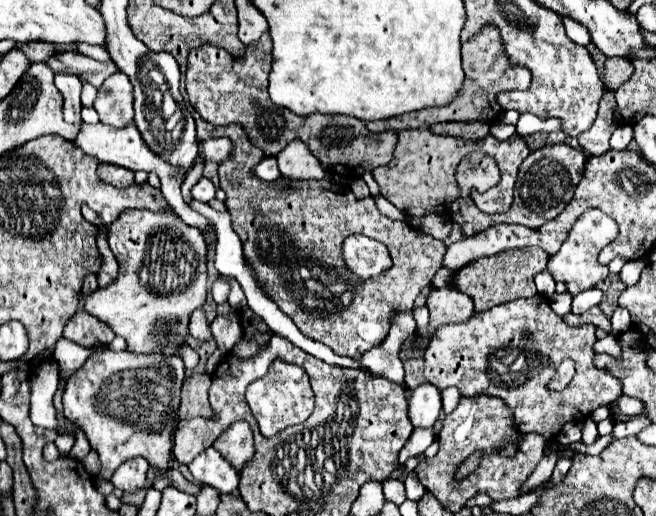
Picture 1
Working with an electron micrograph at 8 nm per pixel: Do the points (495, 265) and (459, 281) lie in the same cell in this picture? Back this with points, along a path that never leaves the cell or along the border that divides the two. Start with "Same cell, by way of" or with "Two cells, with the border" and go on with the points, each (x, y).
Same cell, by way of (478, 281)

